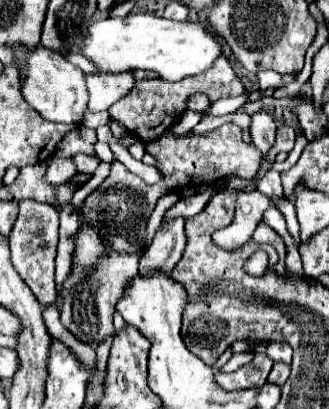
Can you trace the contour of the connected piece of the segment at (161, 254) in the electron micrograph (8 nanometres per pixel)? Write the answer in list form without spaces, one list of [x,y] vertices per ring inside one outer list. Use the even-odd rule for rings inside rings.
[[[175,219],[167,223],[167,227],[161,227],[151,243],[151,253],[145,253],[139,263],[139,273],[147,273],[151,269],[163,269],[171,271],[175,263],[181,259],[183,249],[187,243],[185,235],[185,219]]]

